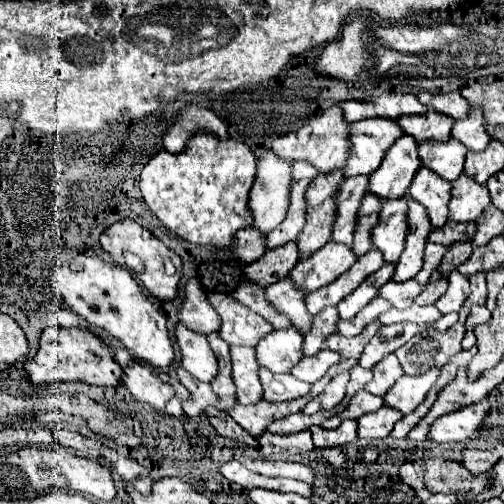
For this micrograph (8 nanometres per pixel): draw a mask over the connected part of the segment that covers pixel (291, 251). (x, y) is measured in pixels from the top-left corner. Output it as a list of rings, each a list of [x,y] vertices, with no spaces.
[[[286,243],[282,247],[274,247],[270,251],[266,251],[258,261],[246,265],[244,275],[248,281],[256,281],[256,283],[264,283],[272,285],[284,277],[290,275],[292,267],[298,263],[300,253],[298,253],[298,243]]]

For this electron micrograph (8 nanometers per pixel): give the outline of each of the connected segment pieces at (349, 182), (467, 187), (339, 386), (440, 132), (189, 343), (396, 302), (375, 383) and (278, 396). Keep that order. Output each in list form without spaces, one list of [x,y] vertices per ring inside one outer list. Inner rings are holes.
[[[356,175],[346,179],[346,183],[340,185],[338,195],[338,215],[336,215],[336,227],[332,233],[332,239],[338,243],[350,243],[354,239],[354,229],[358,223],[358,211],[362,197],[368,191],[368,175]]]
[[[462,173],[456,183],[452,183],[450,219],[474,221],[490,205],[490,193],[486,185],[476,183],[470,175]]]
[[[348,371],[336,375],[336,377],[326,385],[326,389],[316,397],[318,409],[332,409],[332,407],[336,407],[336,405],[344,399],[344,395],[346,395],[348,379],[350,379],[350,373],[348,373]]]
[[[428,111],[424,115],[402,115],[398,123],[404,127],[404,133],[414,135],[416,141],[422,143],[424,139],[448,139],[456,119],[438,111]]]
[[[176,325],[176,339],[182,353],[182,367],[200,381],[210,383],[218,375],[218,359],[210,349],[206,335],[190,331],[184,325]]]
[[[414,279],[408,281],[388,281],[384,287],[380,287],[380,297],[388,299],[396,309],[408,309],[414,303],[414,297],[418,297],[422,293],[422,285],[416,283]]]
[[[394,363],[394,365],[386,365],[386,367],[382,367],[380,369],[380,365],[376,365],[374,369],[372,369],[372,373],[374,373],[374,379],[364,387],[368,393],[374,393],[374,395],[380,395],[380,397],[384,397],[386,393],[388,393],[388,389],[394,385],[394,381],[402,375],[402,371],[398,371],[398,363]],[[388,371],[394,371],[392,373],[392,377],[388,377]]]
[[[264,367],[260,369],[260,381],[264,387],[264,399],[272,403],[292,401],[310,391],[310,383],[296,379],[292,373],[272,373]]]

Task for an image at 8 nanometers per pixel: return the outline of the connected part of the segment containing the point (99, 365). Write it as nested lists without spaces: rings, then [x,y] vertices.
[[[48,327],[40,335],[40,349],[34,359],[26,361],[26,371],[32,383],[82,381],[100,387],[116,387],[120,383],[120,365],[114,361],[106,341],[86,327]]]

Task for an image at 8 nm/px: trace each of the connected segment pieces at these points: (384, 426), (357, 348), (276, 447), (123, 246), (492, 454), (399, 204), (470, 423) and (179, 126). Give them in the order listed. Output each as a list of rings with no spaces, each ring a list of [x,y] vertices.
[[[382,405],[378,411],[372,411],[358,419],[358,437],[384,439],[386,435],[390,435],[394,423],[400,421],[402,417],[404,417],[402,411],[390,405]]]
[[[375,320],[367,325],[358,337],[332,335],[332,339],[328,339],[326,347],[342,353],[342,357],[360,357],[364,347],[368,345],[370,339],[376,335],[376,331],[378,331],[381,326],[382,324]]]
[[[266,431],[264,435],[258,437],[258,443],[260,443],[260,453],[264,457],[302,455],[302,453],[310,453],[314,449],[310,431],[302,431],[302,433],[294,433],[294,435],[272,435]]]
[[[126,219],[126,221],[120,221],[120,223],[114,223],[110,229],[106,229],[102,235],[100,235],[100,243],[102,243],[102,249],[106,253],[110,253],[110,257],[118,263],[118,265],[126,265],[126,257],[124,253],[134,253],[136,257],[140,257],[140,261],[144,263],[144,271],[142,273],[136,273],[138,279],[144,283],[144,287],[150,291],[150,295],[154,295],[156,299],[160,299],[162,303],[166,301],[172,301],[176,299],[176,293],[178,293],[178,283],[182,279],[182,261],[178,255],[174,255],[164,243],[160,243],[150,231],[146,231],[144,227],[140,227],[138,223]]]
[[[462,449],[462,463],[466,463],[466,469],[472,471],[472,475],[486,473],[496,463],[496,449],[490,451],[478,451],[478,449]]]
[[[404,195],[400,199],[388,199],[382,207],[378,225],[372,229],[372,243],[384,253],[386,263],[396,263],[404,251],[404,239],[408,233],[408,199],[410,195]]]
[[[482,399],[472,407],[462,407],[452,415],[444,415],[432,423],[428,439],[436,443],[448,443],[448,441],[468,443],[468,441],[480,439],[484,433],[484,421],[490,415],[490,409],[492,409],[490,401]]]
[[[186,107],[186,109],[182,109],[180,117],[170,127],[170,131],[164,135],[166,151],[170,151],[170,153],[184,151],[196,131],[210,131],[222,141],[228,139],[226,125],[214,111],[202,109],[202,107]]]

